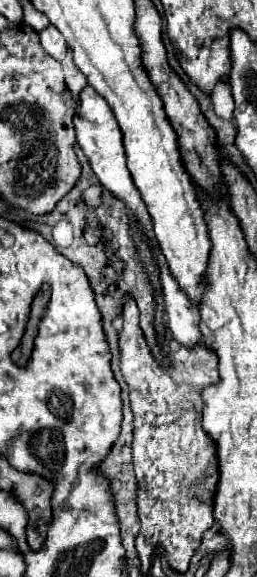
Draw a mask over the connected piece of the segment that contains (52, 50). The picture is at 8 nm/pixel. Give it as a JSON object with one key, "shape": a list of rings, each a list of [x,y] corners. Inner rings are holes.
{"shape":[[[48,25],[44,31],[40,31],[40,41],[42,41],[42,47],[58,61],[64,59],[66,51],[68,51],[68,45],[66,45],[66,39],[60,35],[60,31],[52,25]]]}

